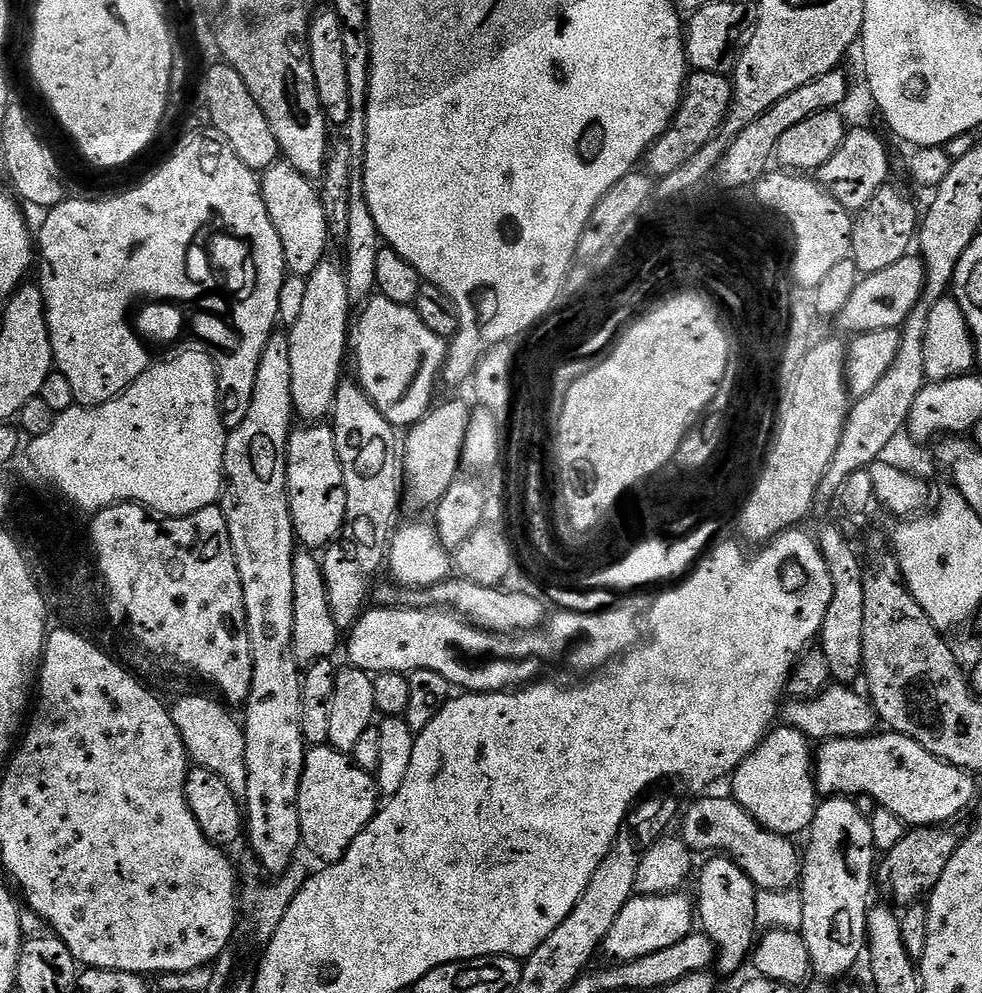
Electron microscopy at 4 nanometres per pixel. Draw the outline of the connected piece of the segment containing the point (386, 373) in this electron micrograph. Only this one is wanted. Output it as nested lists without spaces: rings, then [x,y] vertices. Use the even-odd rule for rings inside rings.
[[[379,294],[373,295],[367,304],[359,309],[360,317],[355,317],[350,328],[350,356],[356,359],[355,379],[360,388],[382,410],[382,418],[390,422],[397,430],[407,430],[419,422],[429,408],[433,407],[432,395],[436,392],[436,380],[441,379],[444,363],[448,357],[449,341],[445,337],[434,334],[418,318],[415,307],[398,302],[390,302],[390,298]]]

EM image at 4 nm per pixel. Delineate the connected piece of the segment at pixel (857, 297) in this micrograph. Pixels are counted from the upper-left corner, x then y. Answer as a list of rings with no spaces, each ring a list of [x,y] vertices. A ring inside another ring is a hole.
[[[910,254],[902,262],[894,262],[887,270],[878,270],[878,274],[864,276],[860,285],[850,294],[850,302],[842,306],[838,322],[848,334],[873,332],[900,328],[906,322],[910,310],[918,306],[918,298],[924,289],[924,261],[919,255]]]

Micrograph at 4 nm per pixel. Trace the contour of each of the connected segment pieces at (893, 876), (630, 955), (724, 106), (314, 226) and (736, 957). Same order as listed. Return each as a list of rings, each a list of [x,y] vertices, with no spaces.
[[[948,826],[930,828],[912,828],[894,846],[894,850],[883,853],[878,864],[878,880],[888,887],[888,892],[901,906],[911,906],[921,898],[927,897],[932,888],[942,878],[942,870],[950,866],[950,858],[954,858],[954,850],[958,850],[961,837],[952,833]]]
[[[681,890],[668,892],[665,896],[633,896],[630,902],[626,902],[626,906],[622,906],[622,914],[618,914],[610,934],[603,942],[603,951],[608,951],[613,961],[627,962],[646,954],[654,954],[654,950],[666,950],[666,946],[674,946],[674,942],[692,935],[694,900],[686,893]]]
[[[693,71],[684,83],[684,95],[676,117],[672,119],[671,126],[649,146],[642,161],[643,167],[656,178],[674,174],[674,170],[678,170],[682,162],[687,162],[692,155],[698,154],[698,150],[702,150],[702,146],[706,146],[706,142],[716,136],[731,105],[732,82],[725,73]]]
[[[277,162],[263,173],[260,189],[270,214],[270,222],[274,222],[274,230],[278,230],[278,238],[282,242],[285,269],[291,275],[305,278],[314,274],[314,270],[318,270],[318,266],[329,255],[330,241],[326,210],[320,201],[317,185],[298,174],[294,166]]]
[[[712,854],[704,865],[699,865],[700,890],[698,899],[698,924],[705,936],[710,937],[716,948],[715,967],[721,973],[736,972],[749,963],[758,938],[755,918],[755,900],[758,891],[754,883],[735,860],[723,854]]]

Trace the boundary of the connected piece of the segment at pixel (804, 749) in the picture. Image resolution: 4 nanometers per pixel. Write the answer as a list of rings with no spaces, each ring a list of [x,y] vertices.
[[[776,726],[745,758],[730,777],[731,799],[741,804],[762,825],[779,836],[796,838],[812,827],[818,793],[814,775],[814,748],[796,728]]]

